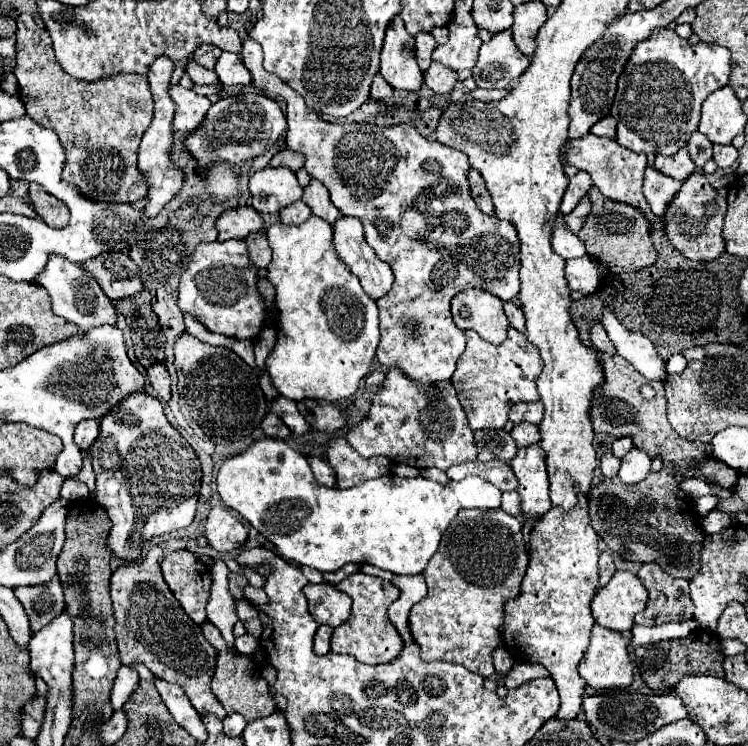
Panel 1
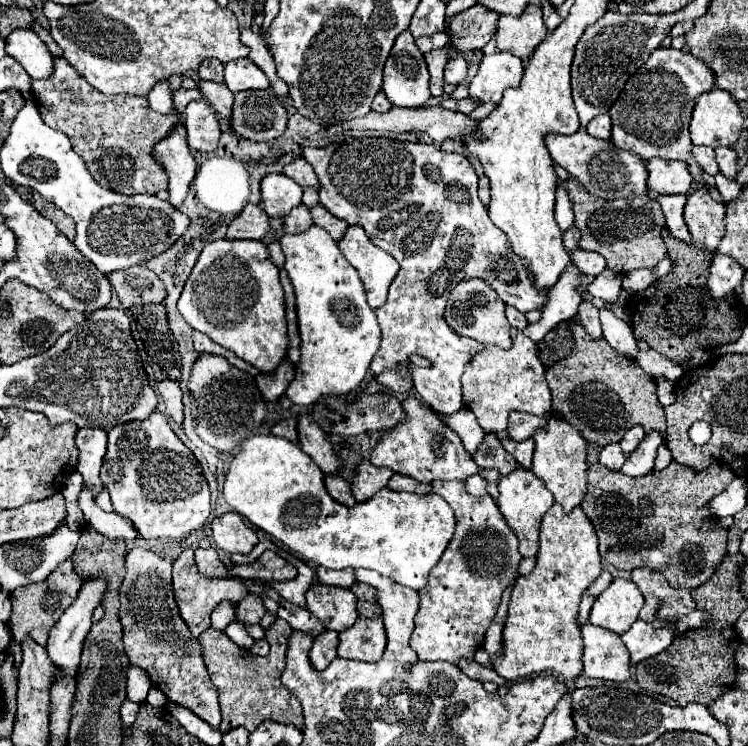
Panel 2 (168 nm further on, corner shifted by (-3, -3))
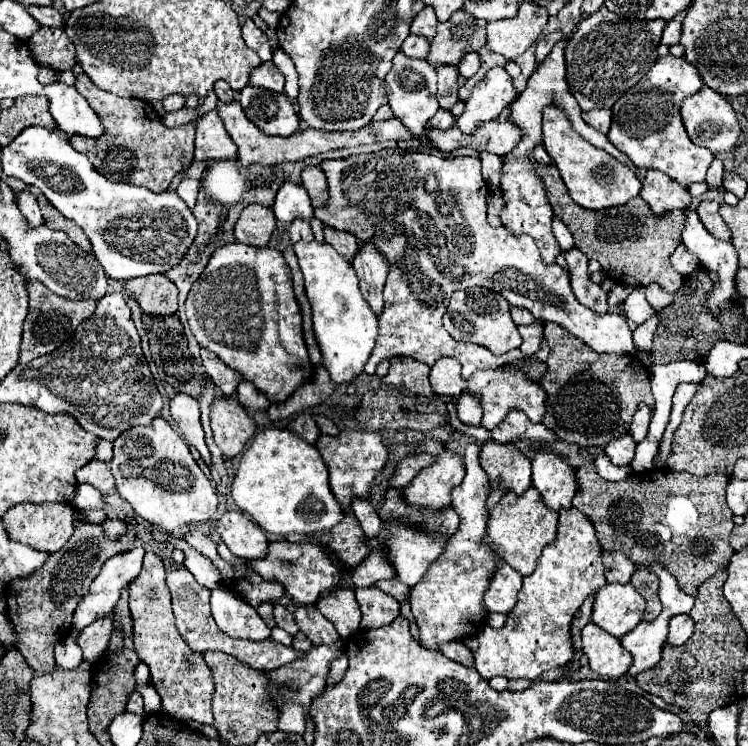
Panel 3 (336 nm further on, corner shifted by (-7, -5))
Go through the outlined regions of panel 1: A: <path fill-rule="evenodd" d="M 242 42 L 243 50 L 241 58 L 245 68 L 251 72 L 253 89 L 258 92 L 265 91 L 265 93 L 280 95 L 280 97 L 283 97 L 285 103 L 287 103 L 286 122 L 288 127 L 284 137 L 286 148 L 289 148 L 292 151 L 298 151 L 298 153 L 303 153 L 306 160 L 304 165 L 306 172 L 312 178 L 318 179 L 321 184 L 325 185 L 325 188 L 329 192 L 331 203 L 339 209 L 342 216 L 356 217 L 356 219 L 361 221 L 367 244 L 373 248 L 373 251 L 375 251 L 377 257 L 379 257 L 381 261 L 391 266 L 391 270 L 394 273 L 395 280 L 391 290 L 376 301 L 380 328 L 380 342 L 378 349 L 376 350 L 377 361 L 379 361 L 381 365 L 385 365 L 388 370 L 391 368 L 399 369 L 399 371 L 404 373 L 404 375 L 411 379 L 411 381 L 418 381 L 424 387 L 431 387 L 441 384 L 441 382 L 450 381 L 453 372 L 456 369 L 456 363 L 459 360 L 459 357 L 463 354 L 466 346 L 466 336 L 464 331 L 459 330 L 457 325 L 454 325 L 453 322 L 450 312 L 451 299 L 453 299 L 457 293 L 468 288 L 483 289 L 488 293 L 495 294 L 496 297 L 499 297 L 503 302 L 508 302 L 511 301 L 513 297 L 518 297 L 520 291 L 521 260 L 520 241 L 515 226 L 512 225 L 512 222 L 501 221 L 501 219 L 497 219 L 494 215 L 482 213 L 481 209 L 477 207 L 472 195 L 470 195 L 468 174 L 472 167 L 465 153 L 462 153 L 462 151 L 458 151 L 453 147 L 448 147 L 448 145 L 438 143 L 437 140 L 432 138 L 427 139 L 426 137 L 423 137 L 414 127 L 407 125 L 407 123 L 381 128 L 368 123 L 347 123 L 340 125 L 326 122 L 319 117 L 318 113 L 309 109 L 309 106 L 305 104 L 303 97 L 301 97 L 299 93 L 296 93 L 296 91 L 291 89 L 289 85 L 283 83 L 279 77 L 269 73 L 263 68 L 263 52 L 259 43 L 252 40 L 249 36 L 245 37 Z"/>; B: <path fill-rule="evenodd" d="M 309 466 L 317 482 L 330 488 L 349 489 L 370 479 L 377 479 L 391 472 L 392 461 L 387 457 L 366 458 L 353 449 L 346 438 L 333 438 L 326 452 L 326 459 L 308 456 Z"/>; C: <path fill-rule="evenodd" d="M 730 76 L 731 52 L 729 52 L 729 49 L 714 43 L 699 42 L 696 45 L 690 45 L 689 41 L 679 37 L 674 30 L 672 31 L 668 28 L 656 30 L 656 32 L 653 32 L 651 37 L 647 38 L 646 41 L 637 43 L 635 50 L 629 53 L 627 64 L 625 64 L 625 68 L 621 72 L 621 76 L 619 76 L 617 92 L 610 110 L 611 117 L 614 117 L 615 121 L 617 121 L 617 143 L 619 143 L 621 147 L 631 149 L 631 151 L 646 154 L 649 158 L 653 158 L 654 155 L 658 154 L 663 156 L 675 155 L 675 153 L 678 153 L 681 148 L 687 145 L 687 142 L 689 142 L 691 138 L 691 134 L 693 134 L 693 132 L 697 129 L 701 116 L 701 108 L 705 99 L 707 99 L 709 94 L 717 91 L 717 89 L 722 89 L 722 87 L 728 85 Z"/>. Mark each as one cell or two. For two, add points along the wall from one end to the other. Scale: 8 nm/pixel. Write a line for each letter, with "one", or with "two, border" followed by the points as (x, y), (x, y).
A: one
B: two, border (325, 460), (335, 473), (337, 487)
C: one

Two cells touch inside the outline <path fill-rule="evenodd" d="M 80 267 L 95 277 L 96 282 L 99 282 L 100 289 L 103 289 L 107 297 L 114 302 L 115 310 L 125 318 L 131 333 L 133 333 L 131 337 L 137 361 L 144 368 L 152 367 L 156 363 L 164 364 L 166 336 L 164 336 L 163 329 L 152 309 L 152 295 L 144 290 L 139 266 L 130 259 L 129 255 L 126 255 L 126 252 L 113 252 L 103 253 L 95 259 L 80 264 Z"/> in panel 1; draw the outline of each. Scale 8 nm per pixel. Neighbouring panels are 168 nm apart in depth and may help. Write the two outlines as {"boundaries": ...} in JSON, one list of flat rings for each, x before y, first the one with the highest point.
{"boundaries":[[[126,252,103,253,80,264,80,267,95,277,100,289,103,289,112,302,144,291,139,266]],[[147,290,131,297,114,302,115,310,123,315,133,339,133,347,137,361,144,368,156,363,164,364,166,336,158,323,152,306,152,295]]]}

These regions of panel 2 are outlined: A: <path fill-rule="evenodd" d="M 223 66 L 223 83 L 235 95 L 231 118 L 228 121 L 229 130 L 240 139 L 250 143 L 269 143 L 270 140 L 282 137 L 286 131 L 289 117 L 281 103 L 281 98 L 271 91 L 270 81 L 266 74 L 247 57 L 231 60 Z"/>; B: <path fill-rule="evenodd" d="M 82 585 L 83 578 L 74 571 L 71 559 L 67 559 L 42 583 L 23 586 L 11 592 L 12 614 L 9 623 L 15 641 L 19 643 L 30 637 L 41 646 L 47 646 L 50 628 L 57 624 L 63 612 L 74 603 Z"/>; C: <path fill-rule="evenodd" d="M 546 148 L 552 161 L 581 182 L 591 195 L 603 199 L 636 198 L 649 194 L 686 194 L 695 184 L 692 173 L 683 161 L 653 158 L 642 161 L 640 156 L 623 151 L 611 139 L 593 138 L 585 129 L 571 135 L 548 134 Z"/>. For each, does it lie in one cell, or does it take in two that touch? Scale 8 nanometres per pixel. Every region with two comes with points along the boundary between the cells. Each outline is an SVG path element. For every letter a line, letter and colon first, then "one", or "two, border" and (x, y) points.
A: two, border (268, 88), (244, 89), (238, 91), (235, 95)
B: one
C: two, border (645, 161), (647, 172), (646, 185), (651, 192)

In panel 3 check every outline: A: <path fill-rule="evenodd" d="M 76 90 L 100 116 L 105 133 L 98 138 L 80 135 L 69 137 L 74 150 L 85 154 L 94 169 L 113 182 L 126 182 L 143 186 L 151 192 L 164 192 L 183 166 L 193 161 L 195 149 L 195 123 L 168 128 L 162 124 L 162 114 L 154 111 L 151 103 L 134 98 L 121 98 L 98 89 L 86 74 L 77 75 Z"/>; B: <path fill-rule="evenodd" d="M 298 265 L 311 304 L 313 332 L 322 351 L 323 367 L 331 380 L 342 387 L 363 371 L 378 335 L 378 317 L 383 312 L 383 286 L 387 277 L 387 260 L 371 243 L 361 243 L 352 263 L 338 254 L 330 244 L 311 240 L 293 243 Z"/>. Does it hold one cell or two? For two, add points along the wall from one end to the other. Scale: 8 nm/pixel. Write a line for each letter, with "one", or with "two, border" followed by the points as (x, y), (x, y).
A: one
B: two, border (351, 263), (358, 280), (359, 291), (371, 311), (377, 317)

